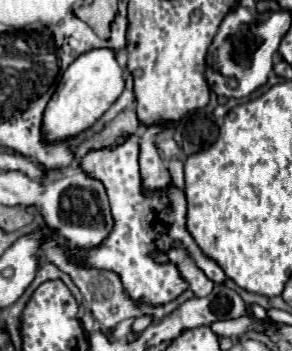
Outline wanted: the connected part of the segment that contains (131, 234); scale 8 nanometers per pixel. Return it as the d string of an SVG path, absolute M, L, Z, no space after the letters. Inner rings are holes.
M136 134L126 136L122 144L104 146L98 150L88 150L88 154L80 160L80 166L86 176L100 180L108 192L110 208L114 226L112 232L102 240L100 246L82 250L70 248L66 240L60 240L62 246L68 246L68 258L82 268L100 268L116 272L124 284L124 292L138 304L150 306L164 306L166 302L176 300L182 292L188 290L188 282L180 274L178 266L172 262L160 264L156 262L156 252L168 252L172 248L184 248L188 256L196 262L196 266L214 282L224 284L226 276L222 268L206 258L192 236L186 230L186 198L180 188L168 184L168 188L160 188L156 192L146 192L142 186L142 176L138 168L138 154L140 154L140 140ZM128 160L128 162L126 162ZM134 160L134 162L132 162Z

